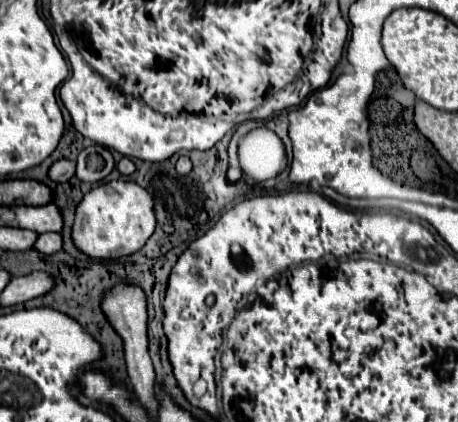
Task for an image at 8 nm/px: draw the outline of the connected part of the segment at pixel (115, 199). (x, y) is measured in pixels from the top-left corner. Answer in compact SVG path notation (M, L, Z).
M118 179L94 187L76 205L72 225L72 241L76 249L92 259L120 259L140 251L156 227L152 205L152 197L140 185L130 181Z

